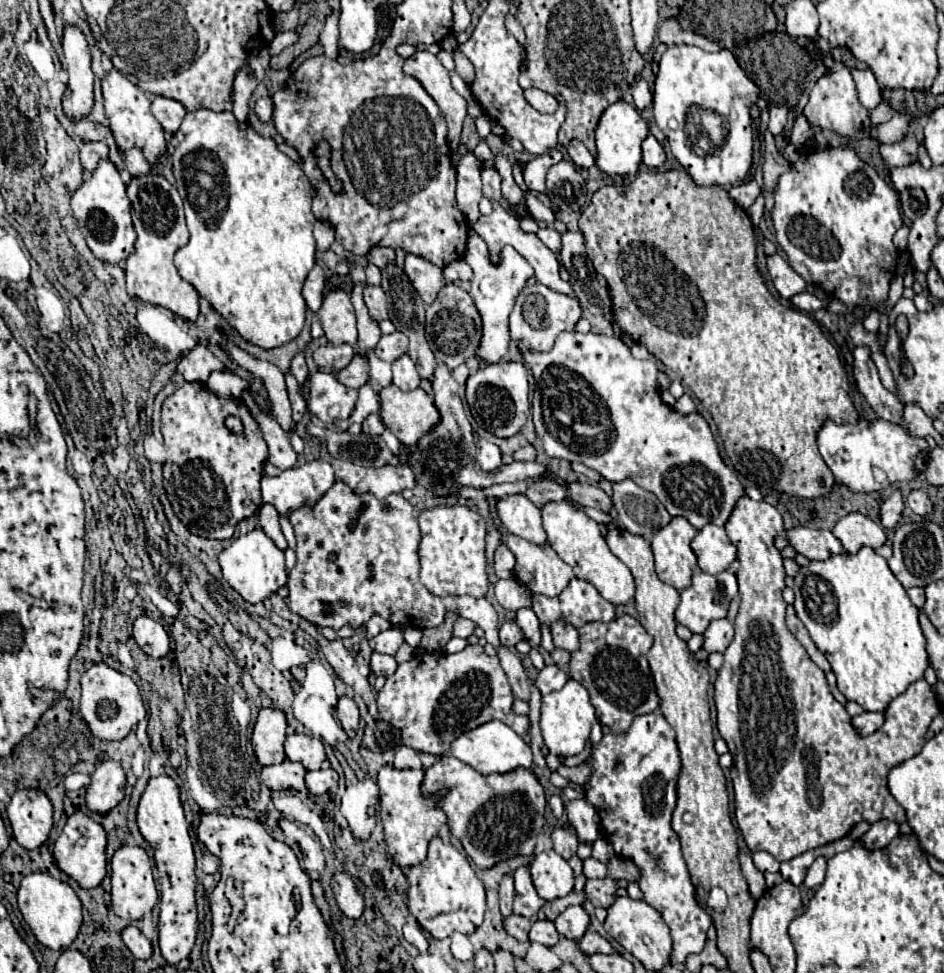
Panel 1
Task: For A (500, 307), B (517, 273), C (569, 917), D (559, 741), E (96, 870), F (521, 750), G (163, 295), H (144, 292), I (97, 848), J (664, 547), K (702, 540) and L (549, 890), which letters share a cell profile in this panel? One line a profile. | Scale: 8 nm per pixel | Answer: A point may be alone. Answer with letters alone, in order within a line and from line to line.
A B
C
D
E I
F
G H
J
K
L

